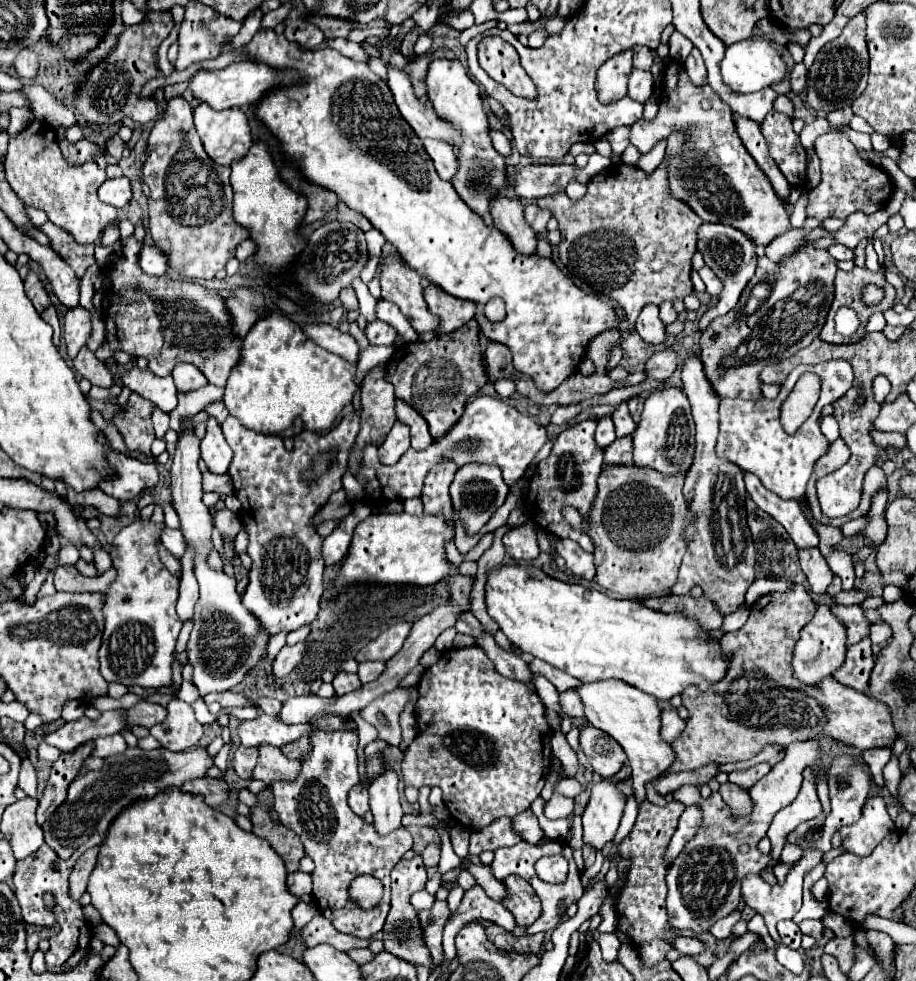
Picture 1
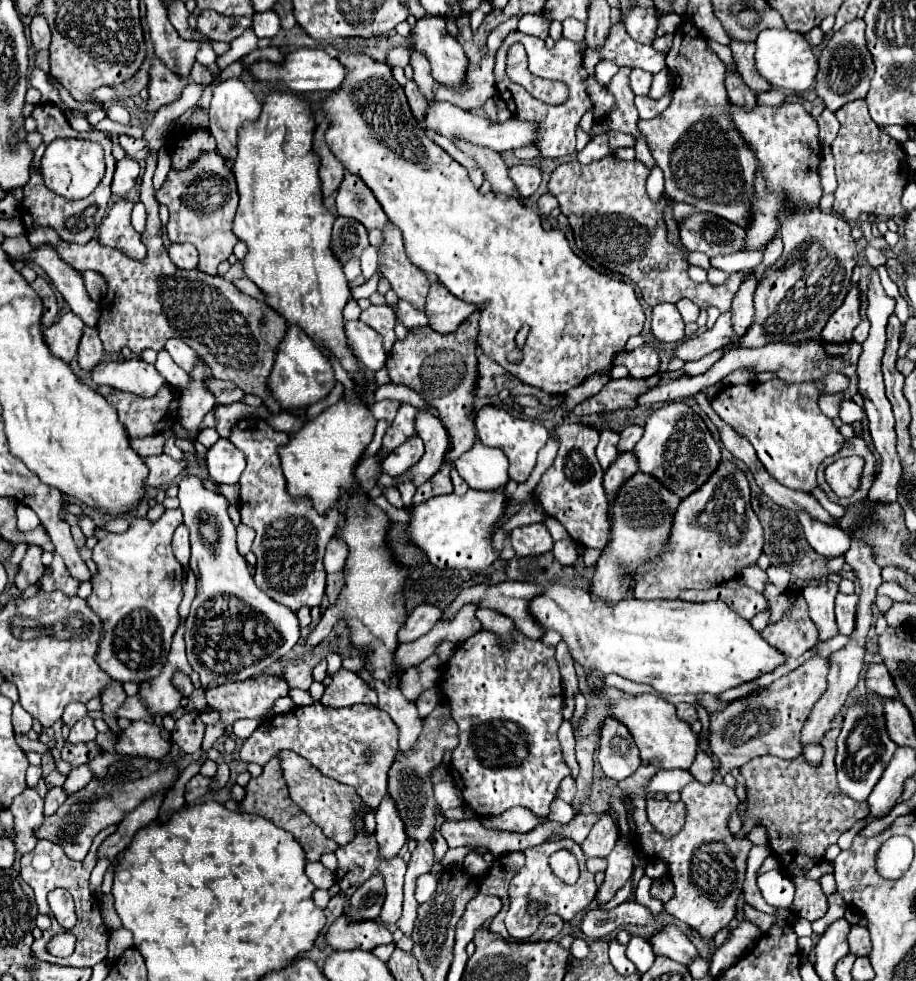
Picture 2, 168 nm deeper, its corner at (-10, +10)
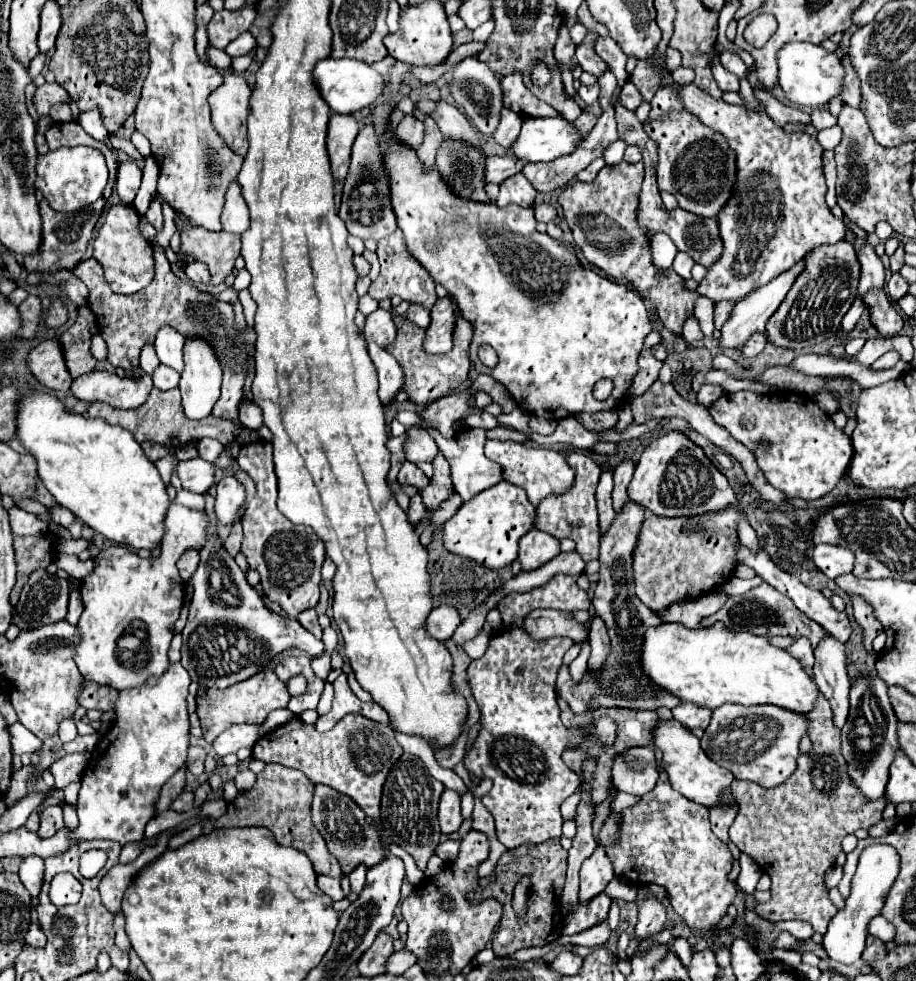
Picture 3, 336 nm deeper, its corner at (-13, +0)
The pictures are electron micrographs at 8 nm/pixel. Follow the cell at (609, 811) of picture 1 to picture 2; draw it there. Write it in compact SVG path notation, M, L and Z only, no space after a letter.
M606 812L600 816L600 820L592 826L588 838L582 842L584 854L590 856L608 856L612 848L616 846L616 840L620 838L620 830L616 820Z

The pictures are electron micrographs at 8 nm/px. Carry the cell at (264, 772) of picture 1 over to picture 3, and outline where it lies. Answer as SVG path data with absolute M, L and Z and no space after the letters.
M315 786L315 796L313 796L313 824L321 832L321 836L327 842L327 850L337 858L343 874L349 874L355 870L359 864L373 868L385 858L385 850L379 840L379 832L365 822L363 810L349 798L339 794L337 790L331 790L329 786Z

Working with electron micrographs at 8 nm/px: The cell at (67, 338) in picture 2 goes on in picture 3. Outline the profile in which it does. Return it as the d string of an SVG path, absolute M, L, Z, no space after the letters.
M55 338L41 342L27 354L27 368L33 378L49 390L67 392L73 382L63 360L63 350Z

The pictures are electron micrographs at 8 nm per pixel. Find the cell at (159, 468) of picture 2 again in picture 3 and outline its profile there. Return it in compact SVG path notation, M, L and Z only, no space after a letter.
M203 458L179 462L179 478L185 490L205 494L215 482L215 466Z

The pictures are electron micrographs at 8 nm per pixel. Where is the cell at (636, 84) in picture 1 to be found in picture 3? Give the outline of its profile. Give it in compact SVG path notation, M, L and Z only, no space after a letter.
M627 80L627 82L625 82L625 86L621 88L619 100L621 100L621 104L623 104L627 110L635 110L635 108L643 102L643 98L641 98L639 90L635 88L635 84L633 84L631 80Z

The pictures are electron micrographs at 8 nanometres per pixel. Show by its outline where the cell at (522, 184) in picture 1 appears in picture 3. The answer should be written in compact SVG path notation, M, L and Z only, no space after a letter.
M515 174L505 182L501 182L501 192L495 200L495 204L501 208L509 204L529 208L533 206L533 202L535 202L535 188L529 184L529 180L523 174Z

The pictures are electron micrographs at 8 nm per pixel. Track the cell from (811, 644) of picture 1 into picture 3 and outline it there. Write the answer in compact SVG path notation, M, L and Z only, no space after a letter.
M727 704L713 710L711 724L701 738L701 748L713 762L733 772L737 780L749 780L763 788L775 788L795 772L799 740L803 734L807 734L807 718L803 718L803 714L791 714L789 710L769 704Z

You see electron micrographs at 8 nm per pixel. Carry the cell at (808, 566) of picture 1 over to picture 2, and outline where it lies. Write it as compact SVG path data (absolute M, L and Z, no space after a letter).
M822 582L818 586L806 586L804 588L804 600L808 604L810 618L818 626L818 638L830 640L838 634L836 618L834 618L834 598L838 594L838 584L834 582Z

